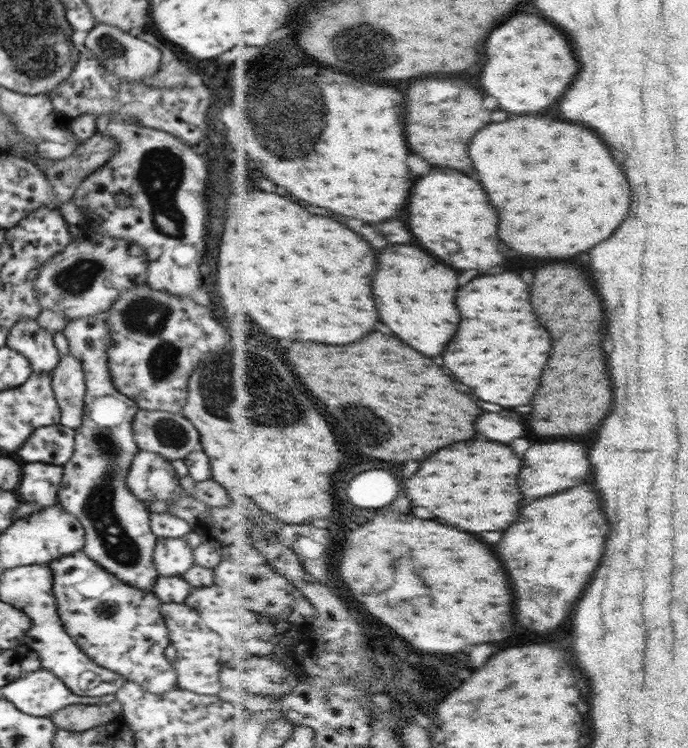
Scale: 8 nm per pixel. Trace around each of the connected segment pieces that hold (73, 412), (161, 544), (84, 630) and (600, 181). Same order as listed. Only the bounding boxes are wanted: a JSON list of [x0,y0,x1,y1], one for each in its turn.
[[51,354,86,429],[153,537,194,576],[48,550,177,694],[470,116,632,260]]

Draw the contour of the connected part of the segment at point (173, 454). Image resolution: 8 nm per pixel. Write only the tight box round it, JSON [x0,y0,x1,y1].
[133,410,202,460]

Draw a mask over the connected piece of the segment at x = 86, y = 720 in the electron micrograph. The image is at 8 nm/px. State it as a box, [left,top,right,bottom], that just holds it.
[51,699,123,732]

